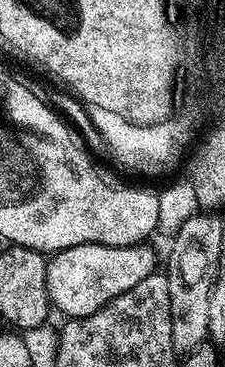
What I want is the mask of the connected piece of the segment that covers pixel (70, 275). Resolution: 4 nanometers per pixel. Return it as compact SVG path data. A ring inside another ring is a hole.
M149 243L139 245L76 245L59 249L47 261L47 295L50 306L61 313L66 313L66 318L90 317L95 315L111 299L123 295L123 291L131 291L135 283L143 283L147 275L158 272L157 253Z

